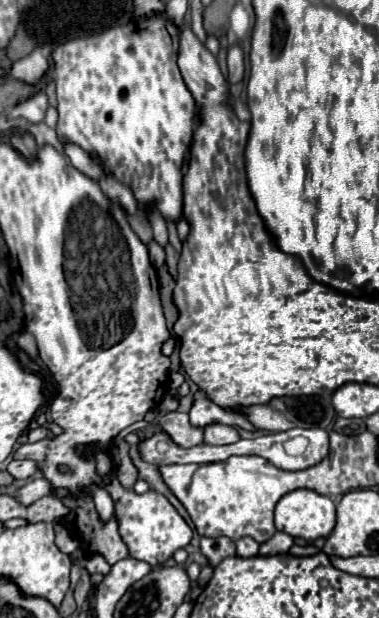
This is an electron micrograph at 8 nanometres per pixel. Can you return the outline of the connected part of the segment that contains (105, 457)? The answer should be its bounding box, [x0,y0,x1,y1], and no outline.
[95,452,193,568]

